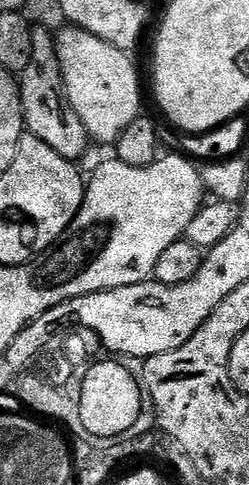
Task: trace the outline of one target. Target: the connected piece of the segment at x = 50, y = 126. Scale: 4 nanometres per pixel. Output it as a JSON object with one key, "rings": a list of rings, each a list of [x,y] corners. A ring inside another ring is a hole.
{"rings":[[[37,24],[33,28],[32,38],[34,52],[30,55],[30,67],[26,67],[18,77],[25,130],[31,136],[42,139],[42,143],[54,147],[54,151],[58,151],[58,155],[68,161],[79,162],[80,156],[87,151],[88,145],[90,146],[90,138],[86,127],[82,127],[82,119],[78,119],[78,111],[70,107],[70,95],[66,95],[66,83],[58,61],[53,30]]]}

